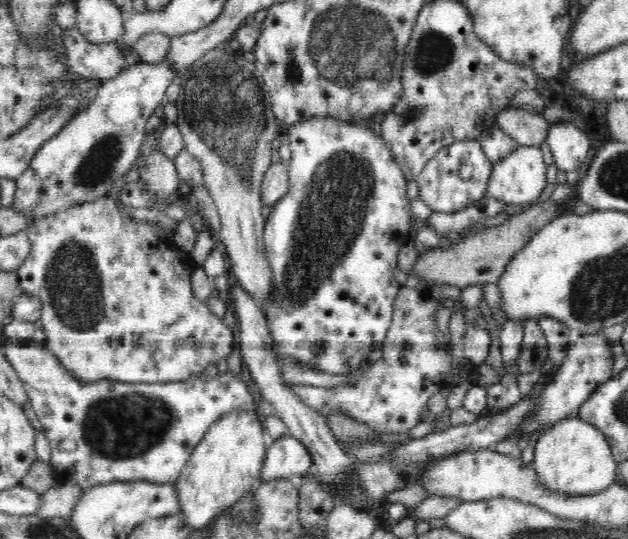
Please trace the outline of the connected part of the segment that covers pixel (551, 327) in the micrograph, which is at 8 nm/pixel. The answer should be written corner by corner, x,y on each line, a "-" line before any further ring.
541,316
538,324
546,337
549,357
559,369
572,342
570,327
550,316

